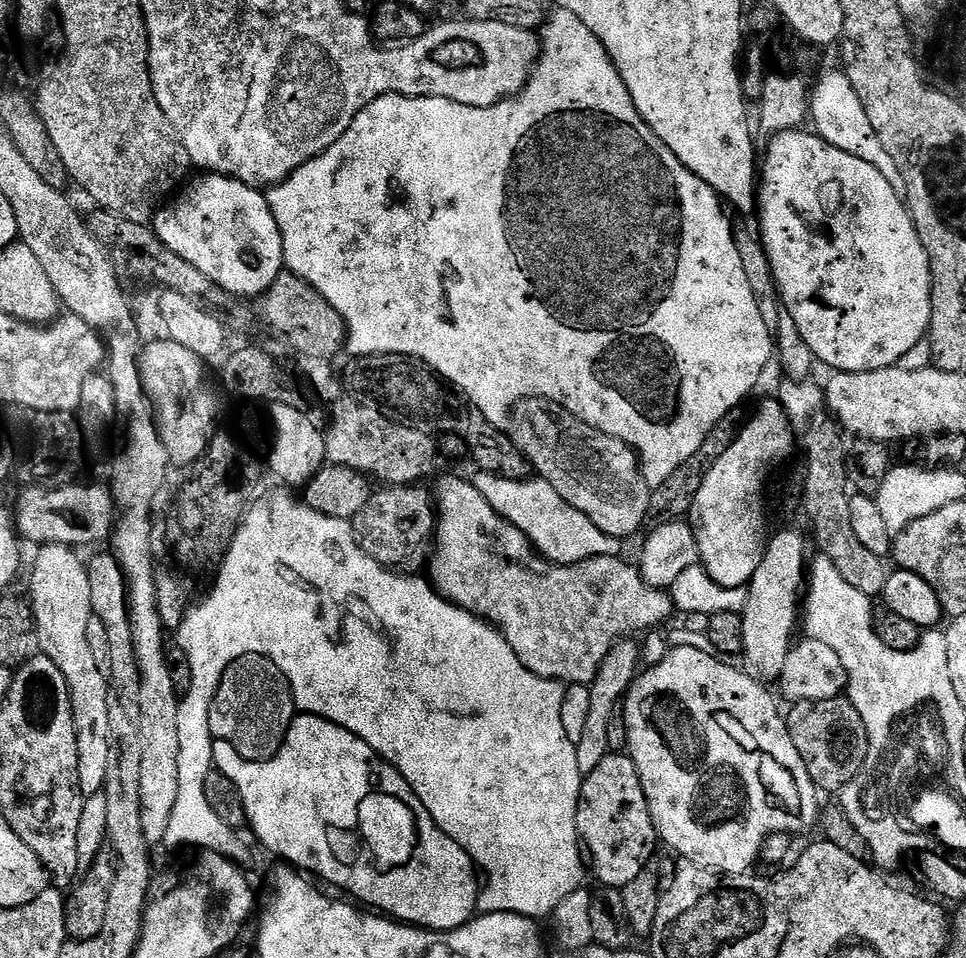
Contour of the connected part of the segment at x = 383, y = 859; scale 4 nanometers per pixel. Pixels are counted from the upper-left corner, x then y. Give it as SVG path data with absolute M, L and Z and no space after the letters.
M300 714L292 721L290 730L286 734L284 744L278 750L278 754L268 760L247 760L242 758L242 754L238 754L238 750L234 750L234 746L230 746L230 742L218 739L211 741L210 755L215 767L230 778L234 782L234 786L238 788L238 794L241 795L241 800L245 804L245 814L250 828L260 832L261 842L270 851L277 852L284 859L281 861L287 862L289 865L295 866L313 877L315 877L314 875L321 876L326 883L333 884L334 887L341 888L342 891L349 892L352 896L357 896L357 898L352 898L359 901L361 905L369 904L369 906L364 906L375 910L377 913L418 928L427 928L430 932L449 932L455 928L460 928L477 915L478 868L472 857L461 846L459 840L450 838L437 826L430 814L430 810L426 810L426 806L422 806L418 794L408 785L403 774L393 764L387 764L369 744L362 742L362 738L350 734L350 730L346 730L321 716Z

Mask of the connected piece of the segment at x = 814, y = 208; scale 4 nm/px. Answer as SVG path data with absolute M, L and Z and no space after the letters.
M791 128L785 132L777 132L768 144L768 153L763 153L762 167L758 172L758 219L760 236L764 239L764 249L772 267L772 276L776 280L776 291L783 308L790 310L790 318L798 326L802 338L806 338L806 346L816 355L821 365L832 368L836 372L873 372L890 368L901 363L903 356L908 356L916 347L925 343L930 314L932 313L932 275L930 262L922 242L918 238L918 230L908 212L908 205L882 178L882 174L870 162L862 162L862 158L854 158L854 154L846 154L846 150L838 150L830 142L826 142L815 131L804 132L800 128Z

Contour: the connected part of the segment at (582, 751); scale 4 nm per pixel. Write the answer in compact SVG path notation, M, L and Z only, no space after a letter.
M622 639L612 647L590 685L590 715L586 718L586 730L576 743L581 773L592 772L610 755L610 718L614 718L629 688L642 671L642 648L637 641L635 644L632 640L635 639Z

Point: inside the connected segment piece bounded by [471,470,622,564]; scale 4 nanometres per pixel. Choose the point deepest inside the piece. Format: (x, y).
(559, 533)

